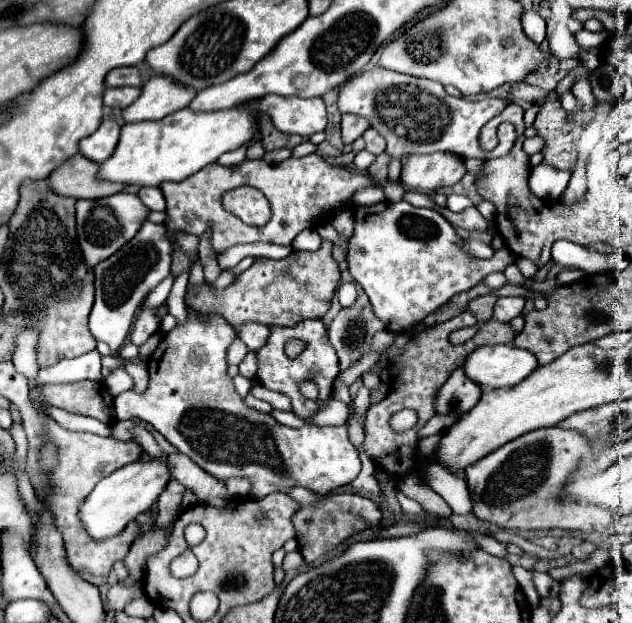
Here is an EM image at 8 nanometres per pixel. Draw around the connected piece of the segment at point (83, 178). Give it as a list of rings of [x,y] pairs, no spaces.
[[[79,153],[61,163],[49,177],[49,187],[63,197],[73,199],[101,199],[115,195],[123,189],[123,185],[113,185],[105,181],[97,181],[99,165],[87,157],[79,159]]]

